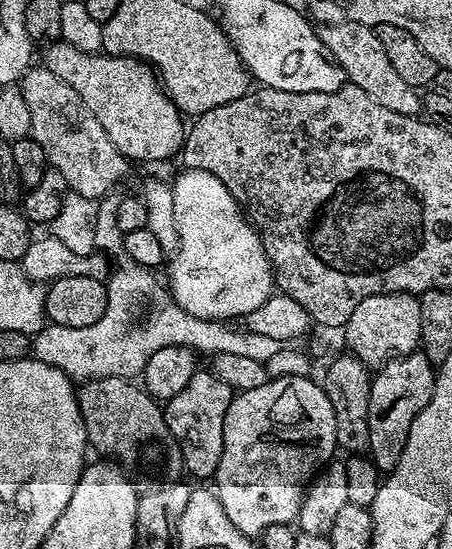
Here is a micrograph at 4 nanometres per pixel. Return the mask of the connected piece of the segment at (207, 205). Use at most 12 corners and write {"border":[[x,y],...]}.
{"border":[[211,172],[172,182],[168,290],[206,321],[275,291],[246,214]]}

